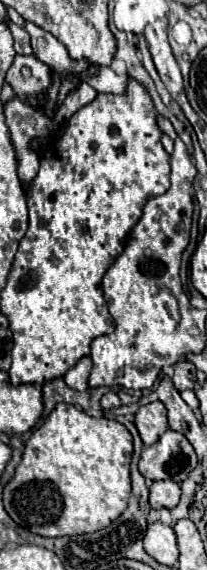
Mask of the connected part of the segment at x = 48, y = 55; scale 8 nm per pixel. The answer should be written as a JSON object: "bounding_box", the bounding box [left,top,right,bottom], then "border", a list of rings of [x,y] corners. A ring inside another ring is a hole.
{"bounding_box":[25,22,89,108],"border":[[[25,22],[25,30],[31,36],[31,46],[33,46],[33,54],[37,58],[43,58],[43,62],[55,70],[55,72],[63,72],[65,80],[61,84],[59,90],[59,100],[57,100],[56,108],[61,105],[67,96],[67,90],[73,90],[79,84],[79,78],[75,76],[77,72],[85,70],[89,66],[87,60],[71,60],[65,46],[61,42],[57,42],[57,38],[53,38],[49,32],[41,30],[39,26],[35,26],[33,22]]]}

